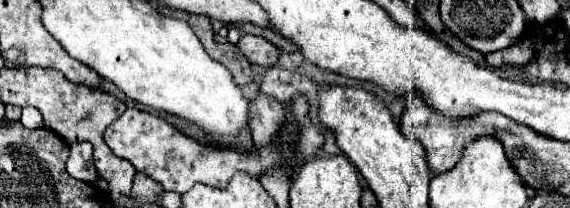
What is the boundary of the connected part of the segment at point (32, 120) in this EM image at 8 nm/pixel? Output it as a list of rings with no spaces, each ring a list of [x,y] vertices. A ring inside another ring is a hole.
[[[26,106],[22,109],[22,119],[20,121],[28,129],[36,129],[44,126],[41,113],[32,106]]]

